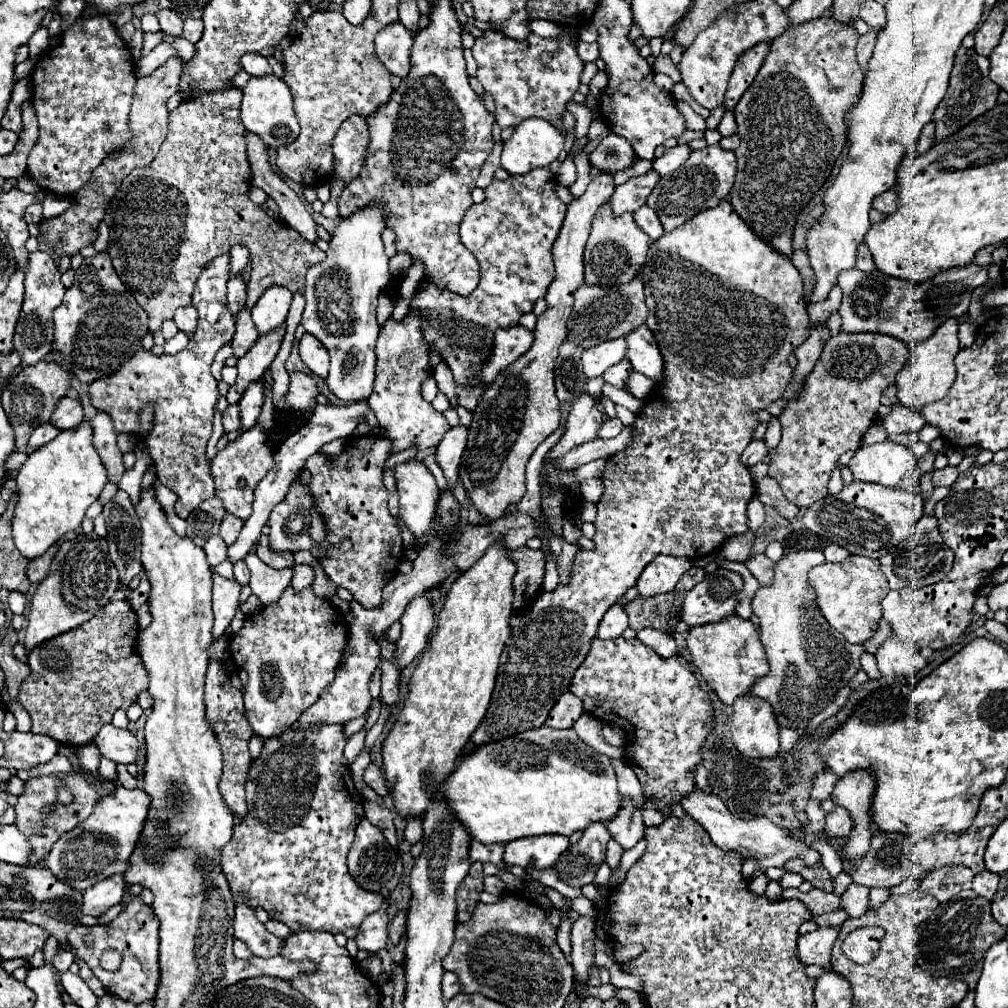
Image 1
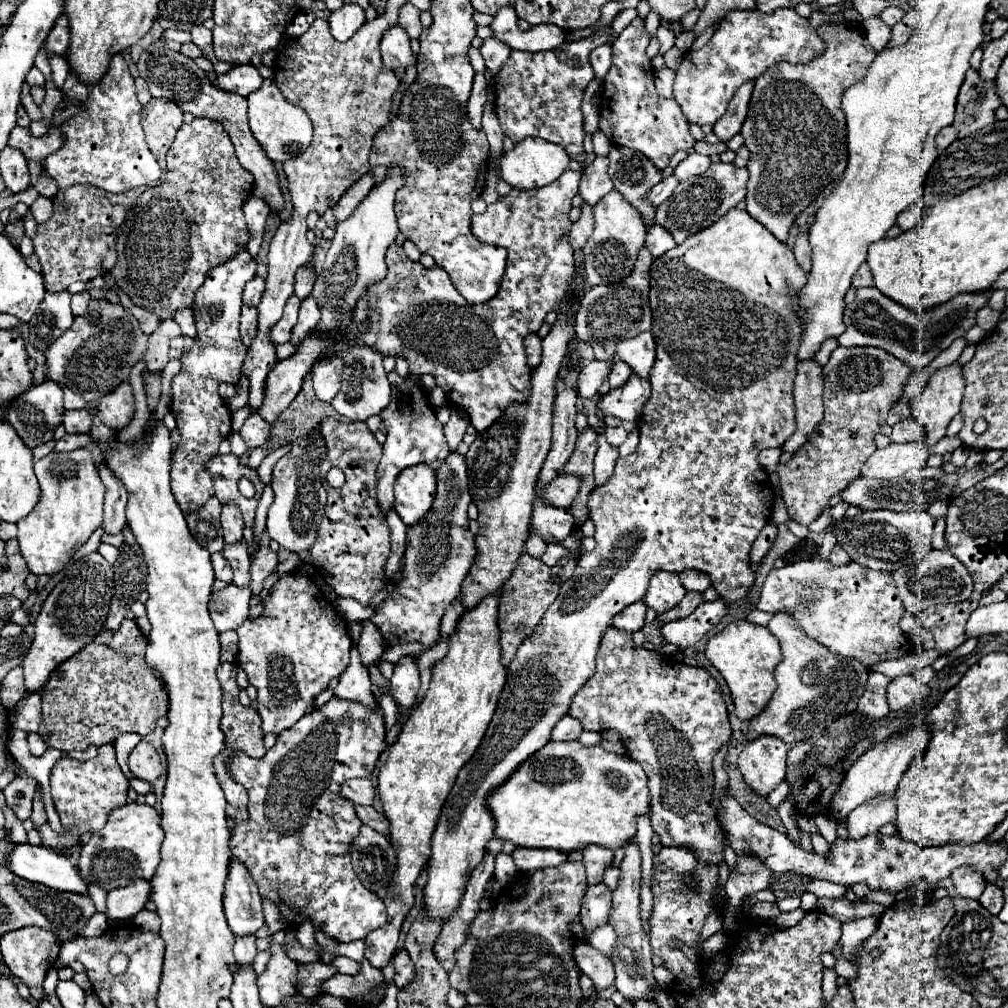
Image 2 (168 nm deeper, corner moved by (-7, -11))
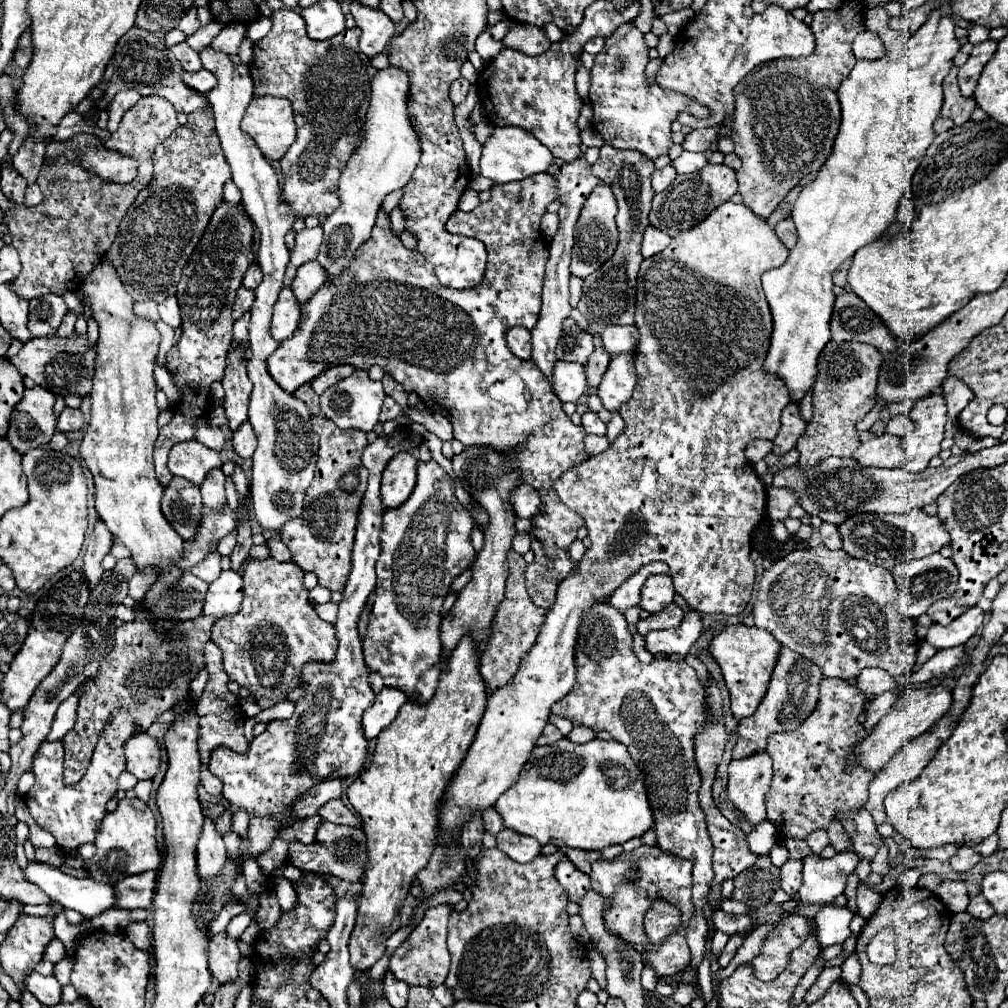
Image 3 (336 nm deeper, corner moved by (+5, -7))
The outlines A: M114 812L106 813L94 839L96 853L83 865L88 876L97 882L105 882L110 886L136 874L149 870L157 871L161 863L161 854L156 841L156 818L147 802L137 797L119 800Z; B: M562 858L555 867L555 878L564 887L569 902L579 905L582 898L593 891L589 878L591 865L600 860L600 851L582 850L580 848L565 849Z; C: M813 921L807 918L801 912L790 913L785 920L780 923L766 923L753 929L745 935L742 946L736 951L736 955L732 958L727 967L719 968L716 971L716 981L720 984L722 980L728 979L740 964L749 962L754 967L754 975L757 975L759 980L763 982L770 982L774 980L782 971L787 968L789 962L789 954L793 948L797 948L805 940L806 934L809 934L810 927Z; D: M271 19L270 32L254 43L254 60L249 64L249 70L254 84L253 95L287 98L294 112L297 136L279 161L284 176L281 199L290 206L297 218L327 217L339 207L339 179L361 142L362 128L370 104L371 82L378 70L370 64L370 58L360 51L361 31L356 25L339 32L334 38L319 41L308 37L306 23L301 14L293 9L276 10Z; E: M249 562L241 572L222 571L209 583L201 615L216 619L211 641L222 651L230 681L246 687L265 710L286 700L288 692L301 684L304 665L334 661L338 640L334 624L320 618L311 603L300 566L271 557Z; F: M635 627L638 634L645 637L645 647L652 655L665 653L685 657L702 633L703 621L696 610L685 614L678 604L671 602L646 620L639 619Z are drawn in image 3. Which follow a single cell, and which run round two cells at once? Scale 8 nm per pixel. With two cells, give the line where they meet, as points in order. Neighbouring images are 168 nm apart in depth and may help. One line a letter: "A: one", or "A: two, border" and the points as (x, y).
A: one
B: two, border (565, 857), (577, 869), (588, 875)
C: two, border (779, 923), (766, 935), (758, 954), (749, 962)
D: one
E: two, border (241, 571), (242, 599), (238, 611), (230, 616), (216, 619)
F: two, border (684, 613), (681, 621), (673, 628), (652, 629), (645, 637)

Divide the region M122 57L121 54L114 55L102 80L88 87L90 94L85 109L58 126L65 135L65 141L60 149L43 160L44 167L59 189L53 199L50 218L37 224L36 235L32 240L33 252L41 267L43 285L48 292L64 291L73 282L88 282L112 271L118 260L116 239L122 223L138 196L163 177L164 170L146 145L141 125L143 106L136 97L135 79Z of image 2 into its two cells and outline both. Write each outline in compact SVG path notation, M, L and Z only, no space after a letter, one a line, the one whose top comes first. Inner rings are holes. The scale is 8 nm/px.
M121 54L114 55L102 80L88 87L90 94L85 102L85 109L58 126L65 135L65 141L60 149L43 160L43 165L51 178L55 180L59 190L66 190L77 185L93 185L107 193L125 193L139 186L155 185L163 177L164 170L146 145L141 125L143 106L136 97L135 79L132 78L130 68L122 57Z
M77 185L55 194L52 214L44 223L37 224L32 240L45 291L64 291L73 282L88 282L112 271L118 260L116 239L119 230L136 199L146 189L139 186L125 193L107 193L93 185Z

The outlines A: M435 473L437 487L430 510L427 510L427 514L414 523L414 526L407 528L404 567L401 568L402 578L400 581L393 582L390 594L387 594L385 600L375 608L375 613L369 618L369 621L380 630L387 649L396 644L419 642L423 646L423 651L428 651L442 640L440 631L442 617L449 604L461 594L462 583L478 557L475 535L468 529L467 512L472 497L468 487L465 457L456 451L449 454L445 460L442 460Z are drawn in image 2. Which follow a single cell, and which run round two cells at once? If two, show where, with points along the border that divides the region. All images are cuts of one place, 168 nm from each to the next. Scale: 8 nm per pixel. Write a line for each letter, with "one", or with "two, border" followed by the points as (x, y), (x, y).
A: one

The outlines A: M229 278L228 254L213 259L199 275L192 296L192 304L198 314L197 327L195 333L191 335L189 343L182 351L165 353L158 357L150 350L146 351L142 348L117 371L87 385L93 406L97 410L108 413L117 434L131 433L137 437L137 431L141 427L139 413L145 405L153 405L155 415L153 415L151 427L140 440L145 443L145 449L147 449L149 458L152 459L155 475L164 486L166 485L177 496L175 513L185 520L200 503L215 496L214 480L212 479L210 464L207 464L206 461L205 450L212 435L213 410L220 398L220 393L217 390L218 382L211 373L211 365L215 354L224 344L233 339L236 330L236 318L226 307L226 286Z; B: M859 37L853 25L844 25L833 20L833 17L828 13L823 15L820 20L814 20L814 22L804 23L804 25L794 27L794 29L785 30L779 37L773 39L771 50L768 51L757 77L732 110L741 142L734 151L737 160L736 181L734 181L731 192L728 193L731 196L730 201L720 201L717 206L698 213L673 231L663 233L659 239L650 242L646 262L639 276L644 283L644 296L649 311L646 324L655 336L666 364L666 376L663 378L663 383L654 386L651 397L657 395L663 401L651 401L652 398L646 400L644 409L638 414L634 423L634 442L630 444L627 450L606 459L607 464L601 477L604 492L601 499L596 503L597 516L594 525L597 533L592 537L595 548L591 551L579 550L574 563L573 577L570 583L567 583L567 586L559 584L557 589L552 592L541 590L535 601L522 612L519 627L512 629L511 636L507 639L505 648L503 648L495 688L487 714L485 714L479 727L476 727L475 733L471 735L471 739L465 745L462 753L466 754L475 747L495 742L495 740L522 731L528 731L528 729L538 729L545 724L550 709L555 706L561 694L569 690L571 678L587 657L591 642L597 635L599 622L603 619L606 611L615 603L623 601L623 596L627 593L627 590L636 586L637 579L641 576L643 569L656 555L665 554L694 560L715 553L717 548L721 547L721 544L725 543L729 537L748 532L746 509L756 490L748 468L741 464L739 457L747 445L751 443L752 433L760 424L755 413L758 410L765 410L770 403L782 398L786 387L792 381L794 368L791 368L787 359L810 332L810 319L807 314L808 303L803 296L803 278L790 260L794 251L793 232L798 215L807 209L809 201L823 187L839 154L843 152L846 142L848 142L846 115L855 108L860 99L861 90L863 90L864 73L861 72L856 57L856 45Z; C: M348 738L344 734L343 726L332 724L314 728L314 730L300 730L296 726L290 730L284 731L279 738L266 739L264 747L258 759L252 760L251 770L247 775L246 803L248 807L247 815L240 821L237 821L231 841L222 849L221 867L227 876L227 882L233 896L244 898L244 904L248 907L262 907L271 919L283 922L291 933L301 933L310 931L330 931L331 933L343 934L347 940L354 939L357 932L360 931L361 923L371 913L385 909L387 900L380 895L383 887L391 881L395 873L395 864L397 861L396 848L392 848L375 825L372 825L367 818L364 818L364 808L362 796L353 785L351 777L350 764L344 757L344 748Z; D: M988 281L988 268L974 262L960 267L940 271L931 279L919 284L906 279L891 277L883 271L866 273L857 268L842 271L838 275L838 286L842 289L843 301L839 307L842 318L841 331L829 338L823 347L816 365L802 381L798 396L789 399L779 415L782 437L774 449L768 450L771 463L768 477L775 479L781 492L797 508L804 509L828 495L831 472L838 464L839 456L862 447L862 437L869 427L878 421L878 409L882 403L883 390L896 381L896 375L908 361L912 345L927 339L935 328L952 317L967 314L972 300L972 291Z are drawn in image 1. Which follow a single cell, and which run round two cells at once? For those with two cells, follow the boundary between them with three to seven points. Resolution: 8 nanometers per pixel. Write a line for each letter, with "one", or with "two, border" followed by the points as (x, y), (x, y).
A: one
B: two, border (730, 201), (730, 205), (736, 214), (757, 236), (777, 253), (789, 259)
C: two, border (363, 817), (354, 829), (346, 856), (347, 870), (363, 889), (378, 893)
D: two, border (842, 332), (881, 332), (896, 336), (911, 345)

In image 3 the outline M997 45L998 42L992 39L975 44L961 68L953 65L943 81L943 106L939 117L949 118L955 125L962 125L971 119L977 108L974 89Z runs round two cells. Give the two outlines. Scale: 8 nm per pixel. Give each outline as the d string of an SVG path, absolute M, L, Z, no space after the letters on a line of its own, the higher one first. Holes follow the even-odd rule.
M992 39L974 45L967 61L959 68L957 75L960 93L963 96L973 97L974 89L978 85L982 71L996 52L997 45L998 42Z
M953 65L949 74L943 81L943 106L939 117L949 118L955 125L962 125L971 119L972 113L977 108L973 97L965 97L960 93L958 84L959 68Z

